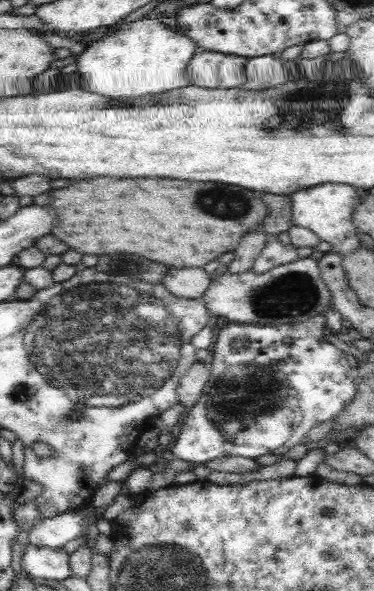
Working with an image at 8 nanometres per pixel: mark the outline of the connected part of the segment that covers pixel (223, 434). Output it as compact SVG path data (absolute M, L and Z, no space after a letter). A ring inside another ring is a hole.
M317 315L312 319L304 320L297 324L251 325L229 323L226 325L225 330L219 332L213 354L211 358L208 359L210 378L205 385L199 402L197 402L195 406L192 406L191 412L187 414L187 418L185 418L185 422L183 422L183 429L179 432L179 438L177 438L177 442L173 444L173 448L171 448L171 456L197 465L225 456L241 456L251 459L268 454L283 456L288 450L300 444L301 439L308 435L313 426L317 427L319 424L335 418L335 416L351 402L351 398L354 397L356 391L356 386L354 383L354 370L347 359L348 355L341 351L341 349L333 346L333 343L329 343L329 341L321 342L321 344L317 342L317 336L323 335L321 328L324 324L324 318L321 315ZM287 338L289 338L291 342L285 343L285 339ZM239 340L246 340L246 343L242 347L237 347L236 343Z

